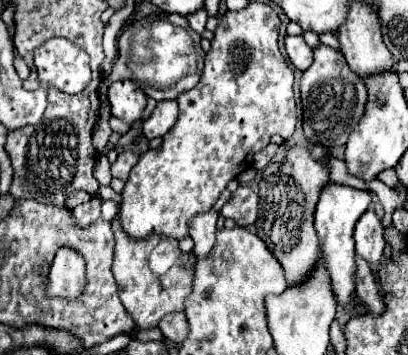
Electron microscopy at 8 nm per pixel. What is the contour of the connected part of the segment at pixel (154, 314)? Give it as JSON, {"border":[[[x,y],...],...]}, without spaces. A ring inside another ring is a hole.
{"border":[[[117,214],[111,220],[111,228],[115,234],[113,276],[115,276],[117,286],[119,286],[119,298],[139,328],[153,328],[159,324],[159,320],[161,320],[161,316],[165,316],[165,312],[183,310],[185,296],[189,296],[191,286],[193,286],[195,256],[193,254],[179,256],[179,262],[167,274],[159,276],[149,268],[149,254],[159,244],[159,236],[151,234],[143,240],[135,240],[135,238],[127,236],[127,232],[119,230],[119,226],[121,226],[121,220]],[[173,278],[181,278],[181,280],[173,280]]]}

